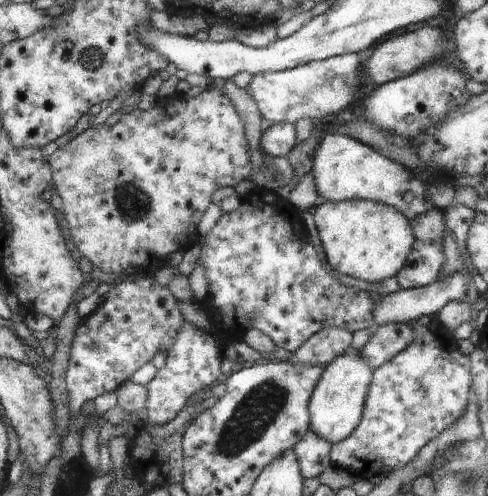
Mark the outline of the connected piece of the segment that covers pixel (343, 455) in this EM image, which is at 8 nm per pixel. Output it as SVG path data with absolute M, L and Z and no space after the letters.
M434 315L422 316L407 324L416 334L415 342L394 359L375 368L362 422L347 439L330 446L331 466L342 468L352 476L367 480L400 471L407 467L431 440L442 435L467 412L472 380L471 357L458 350L454 334L446 330L446 327L440 328L436 319Z

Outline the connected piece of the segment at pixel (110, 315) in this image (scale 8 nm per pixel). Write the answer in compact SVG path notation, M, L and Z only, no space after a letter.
M154 276L112 286L98 310L83 319L75 330L68 368L64 373L69 412L74 414L87 400L116 391L140 367L150 363L158 352L168 353L186 323L178 298Z

